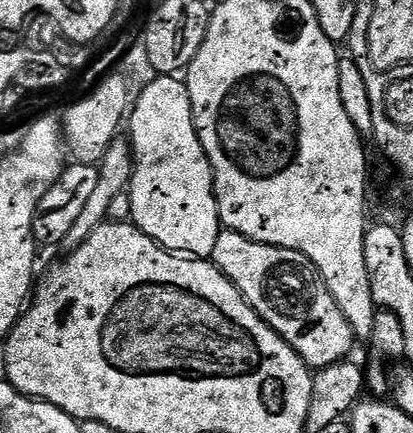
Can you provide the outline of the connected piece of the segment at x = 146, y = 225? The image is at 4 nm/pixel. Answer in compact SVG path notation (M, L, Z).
M157 75L152 78L141 89L141 94L136 94L135 100L131 105L131 112L127 117L127 133L129 129L128 144L131 146L131 154L133 156L133 178L129 180L129 216L132 224L141 229L153 241L156 241L162 249L167 249L171 253L178 255L188 255L193 259L209 259L213 256L213 248L215 247L215 239L219 232L219 222L217 220L217 200L213 197L211 188L211 174L209 172L209 162L205 159L205 152L197 138L197 132L193 126L193 116L191 115L191 99L189 92L185 90L184 80L178 79L173 75Z

